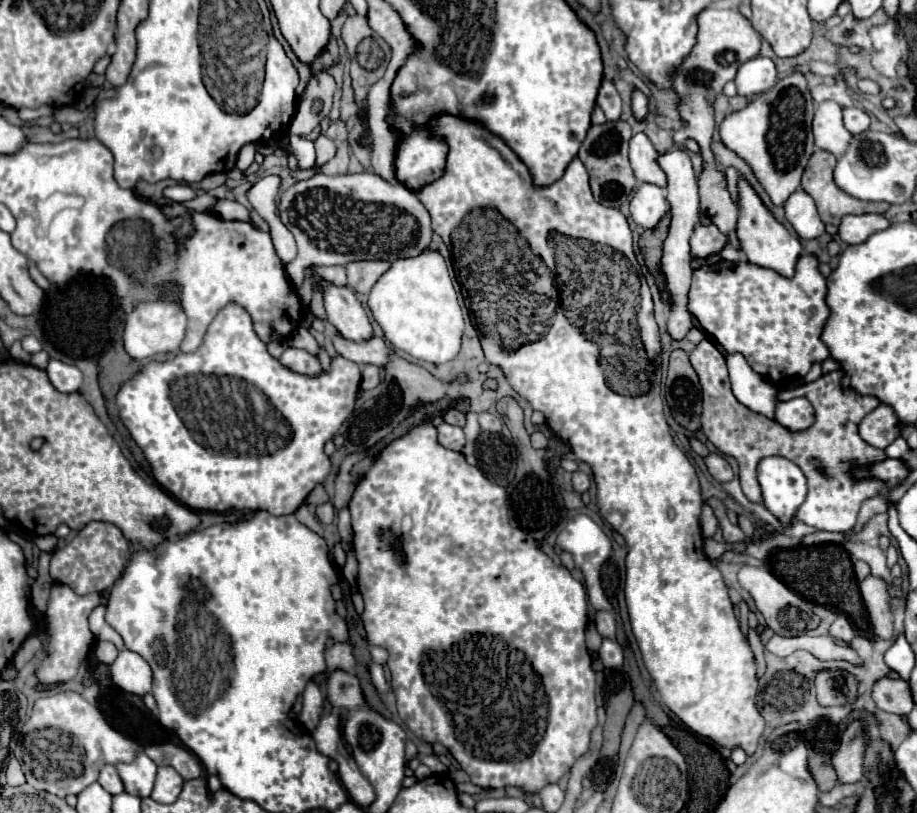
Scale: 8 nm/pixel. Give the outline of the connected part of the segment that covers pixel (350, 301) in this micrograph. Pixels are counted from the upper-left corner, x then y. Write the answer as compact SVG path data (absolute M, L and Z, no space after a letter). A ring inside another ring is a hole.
M306 275L304 287L318 287L324 297L324 307L328 315L328 323L332 323L346 339L366 341L372 337L372 325L360 301L356 299L350 287L338 287L330 281L324 281L316 275Z

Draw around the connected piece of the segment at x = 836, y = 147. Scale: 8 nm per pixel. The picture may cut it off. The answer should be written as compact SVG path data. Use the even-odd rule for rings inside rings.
M824 101L816 107L812 133L816 147L830 151L836 157L846 151L852 139L852 133L842 123L842 107L834 101Z

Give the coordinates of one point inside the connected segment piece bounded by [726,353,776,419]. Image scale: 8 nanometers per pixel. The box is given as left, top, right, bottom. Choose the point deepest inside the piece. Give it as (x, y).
(751, 389)

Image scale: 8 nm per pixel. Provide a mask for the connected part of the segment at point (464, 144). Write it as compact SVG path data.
M440 115L432 119L430 127L434 135L442 137L450 145L446 173L414 195L428 209L432 217L432 229L444 239L444 243L450 245L450 235L454 227L462 223L466 213L476 209L494 209L504 219L510 219L514 227L518 227L518 233L526 237L538 255L542 255L542 261L546 267L550 267L550 271L556 271L554 251L548 245L552 231L574 239L590 239L598 247L610 247L610 251L618 251L618 255L626 257L630 267L640 267L634 257L632 233L626 217L618 209L608 209L594 201L588 185L588 171L578 157L568 165L564 177L554 185L536 187L526 165L500 137L490 133L486 127L452 115Z

